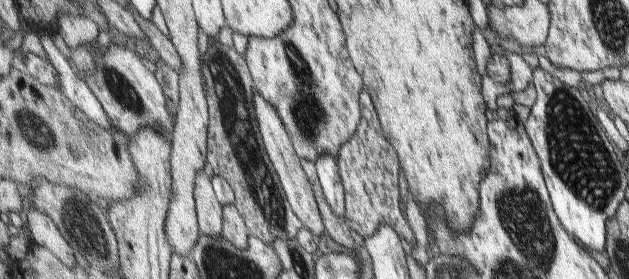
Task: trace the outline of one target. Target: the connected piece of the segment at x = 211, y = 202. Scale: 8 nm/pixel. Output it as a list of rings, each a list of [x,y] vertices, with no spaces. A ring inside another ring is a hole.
[[[203,171],[197,175],[194,193],[201,233],[211,237],[221,236],[224,229],[224,206],[215,192],[212,178]]]

